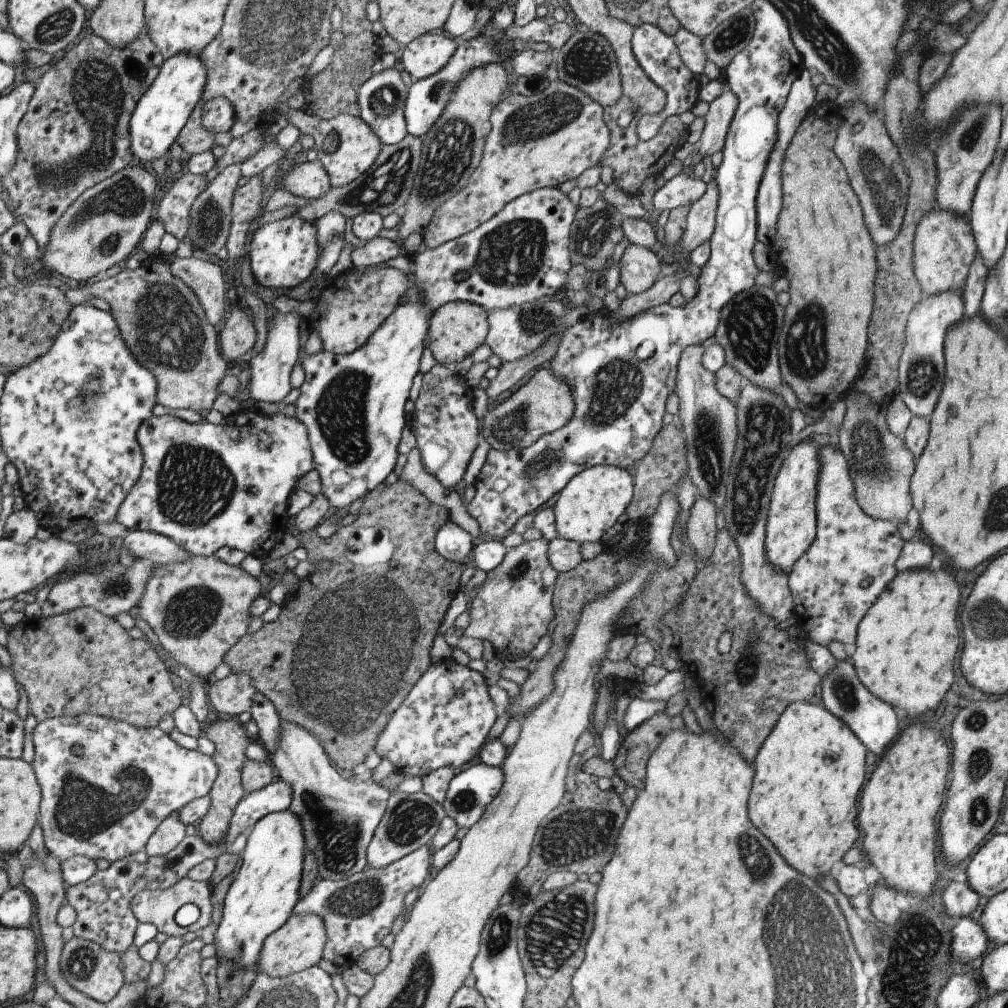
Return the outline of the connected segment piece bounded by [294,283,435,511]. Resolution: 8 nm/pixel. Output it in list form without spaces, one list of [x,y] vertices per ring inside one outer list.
[[[410,283],[403,295],[405,300],[402,303],[397,302],[395,310],[383,320],[367,342],[351,353],[335,354],[322,350],[310,355],[304,354],[303,347],[310,331],[307,318],[301,317],[299,320],[297,359],[304,370],[305,380],[298,388],[299,397],[294,401],[294,416],[307,430],[313,469],[317,471],[321,482],[320,493],[327,498],[333,510],[343,510],[357,498],[363,498],[383,482],[395,466],[397,442],[405,426],[405,403],[411,380],[418,372],[421,353],[425,348],[423,341],[427,336],[429,320],[435,312],[421,306],[415,284]]]

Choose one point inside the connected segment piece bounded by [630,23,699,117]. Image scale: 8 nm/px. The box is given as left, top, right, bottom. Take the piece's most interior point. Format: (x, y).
(655, 52)

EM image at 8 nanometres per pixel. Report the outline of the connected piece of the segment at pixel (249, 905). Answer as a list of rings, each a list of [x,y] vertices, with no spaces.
[[[290,809],[283,812],[271,812],[255,822],[248,831],[245,848],[240,852],[241,866],[225,894],[221,920],[213,934],[214,956],[219,962],[231,962],[243,970],[251,970],[251,968],[256,970],[257,956],[260,954],[263,940],[275,932],[292,913],[293,906],[298,901],[305,848],[301,822],[297,818],[299,816],[291,814]]]

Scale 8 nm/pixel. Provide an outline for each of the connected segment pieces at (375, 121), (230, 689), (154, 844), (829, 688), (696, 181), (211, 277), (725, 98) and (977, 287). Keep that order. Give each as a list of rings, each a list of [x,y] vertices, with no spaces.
[[[399,67],[383,69],[363,81],[356,89],[357,108],[360,117],[377,136],[382,145],[394,145],[408,135],[403,107],[408,87],[403,85],[399,77]]]
[[[232,672],[225,678],[217,680],[206,692],[208,706],[227,716],[236,716],[248,712],[255,694],[251,676],[247,672]]]
[[[178,810],[171,812],[151,832],[151,836],[147,838],[147,842],[145,842],[145,846],[142,849],[147,856],[157,857],[167,854],[185,836],[185,826],[177,822],[179,820],[177,814],[179,814]]]
[[[834,658],[835,666],[827,676],[821,678],[821,702],[823,708],[830,712],[835,718],[843,721],[847,728],[861,740],[861,744],[871,752],[873,756],[879,756],[899,734],[897,716],[891,706],[875,700],[855,674],[850,660],[838,660]]]
[[[677,174],[655,191],[651,202],[653,210],[667,210],[680,206],[690,206],[705,192],[706,184],[701,177]]]
[[[177,257],[167,265],[169,272],[179,278],[197,297],[207,322],[218,328],[228,313],[225,298],[226,276],[220,263],[214,259]]]
[[[726,88],[708,104],[709,108],[703,117],[704,125],[698,139],[699,148],[695,151],[703,158],[709,158],[722,150],[728,126],[737,106],[737,98]]]
[[[975,250],[975,256],[971,260],[971,266],[967,272],[966,282],[964,283],[963,294],[963,314],[965,318],[971,318],[979,312],[979,302],[983,294],[983,282],[985,282],[985,262]]]

